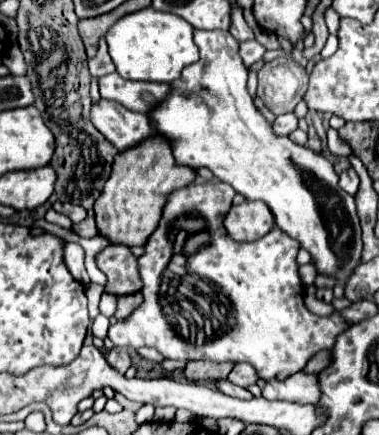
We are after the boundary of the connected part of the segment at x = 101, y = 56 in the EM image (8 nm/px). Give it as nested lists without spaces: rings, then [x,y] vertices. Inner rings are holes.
[[[101,41],[97,55],[93,59],[89,59],[89,71],[91,71],[93,77],[103,77],[103,75],[115,71],[115,65],[113,65],[109,53],[107,53],[107,43],[105,41]]]

